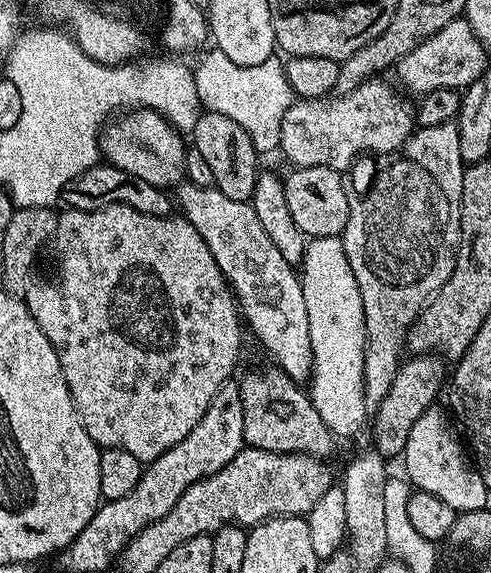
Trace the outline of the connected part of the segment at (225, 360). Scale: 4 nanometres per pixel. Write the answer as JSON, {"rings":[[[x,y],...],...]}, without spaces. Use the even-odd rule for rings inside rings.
{"rings":[[[109,205],[105,209],[96,211],[67,209],[64,212],[59,215],[53,240],[56,253],[63,255],[63,260],[59,263],[59,272],[44,283],[33,281],[27,290],[25,302],[33,321],[37,321],[41,333],[49,337],[49,345],[53,345],[57,353],[57,361],[61,361],[61,373],[65,377],[65,385],[69,389],[71,400],[75,402],[75,411],[79,414],[85,433],[89,433],[89,437],[99,444],[100,448],[125,449],[125,453],[133,453],[133,457],[137,457],[146,465],[157,457],[161,457],[161,453],[173,449],[177,441],[189,437],[193,425],[197,425],[197,421],[205,417],[205,409],[209,409],[221,385],[234,376],[231,374],[234,373],[235,366],[239,363],[239,350],[243,347],[243,331],[245,335],[244,326],[241,324],[239,304],[235,298],[235,292],[231,289],[231,284],[217,265],[213,253],[209,253],[209,245],[205,245],[201,233],[193,229],[188,219],[175,213],[146,215],[137,209],[129,209],[129,205]],[[151,341],[157,341],[161,351],[167,351],[165,361],[173,363],[173,379],[169,377],[167,391],[161,391],[155,399],[147,403],[147,343]]]}

